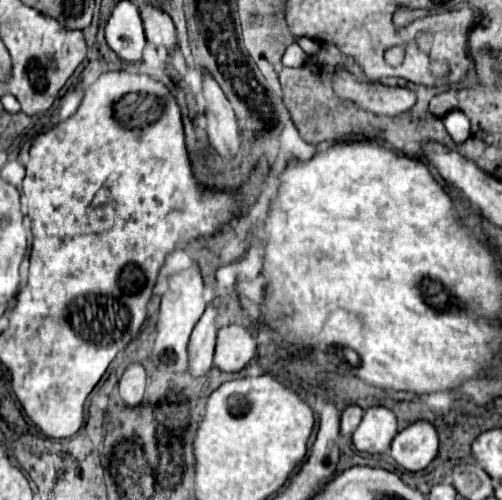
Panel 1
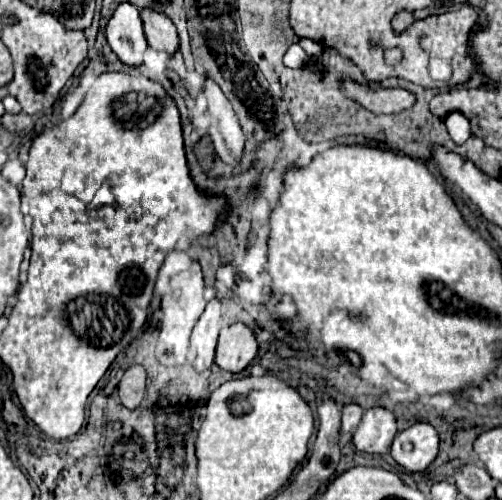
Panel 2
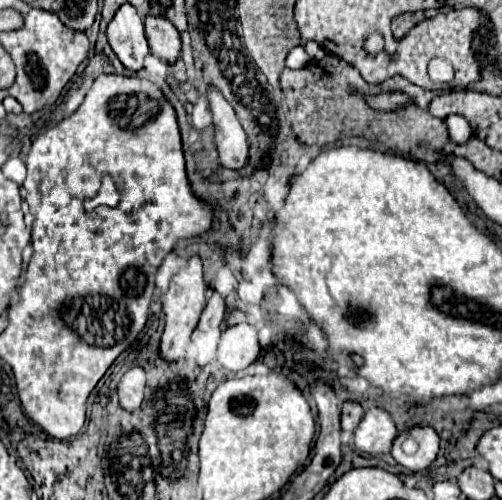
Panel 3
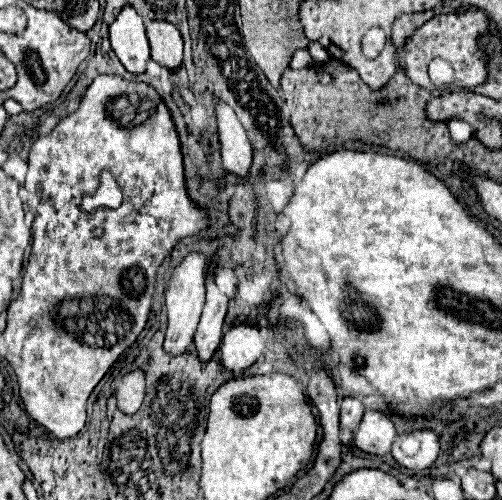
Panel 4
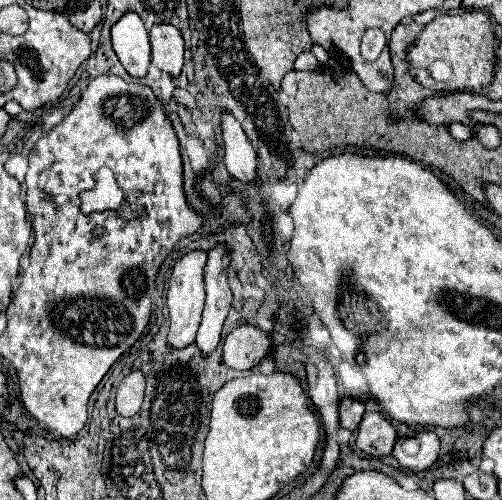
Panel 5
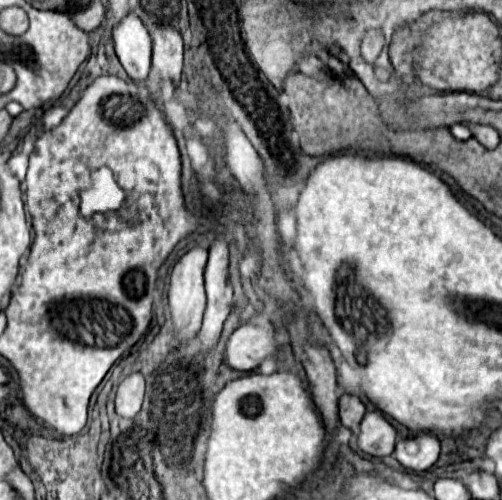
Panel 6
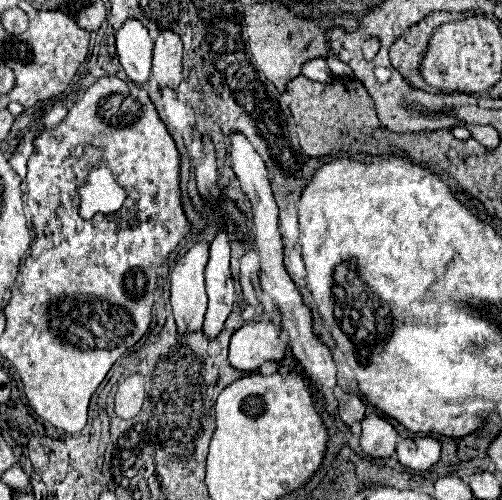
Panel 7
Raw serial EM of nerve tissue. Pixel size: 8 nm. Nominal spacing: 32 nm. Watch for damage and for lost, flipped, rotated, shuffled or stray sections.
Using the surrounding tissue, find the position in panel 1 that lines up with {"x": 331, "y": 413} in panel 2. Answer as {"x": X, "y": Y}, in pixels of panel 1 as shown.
{"x": 331, "y": 413}

